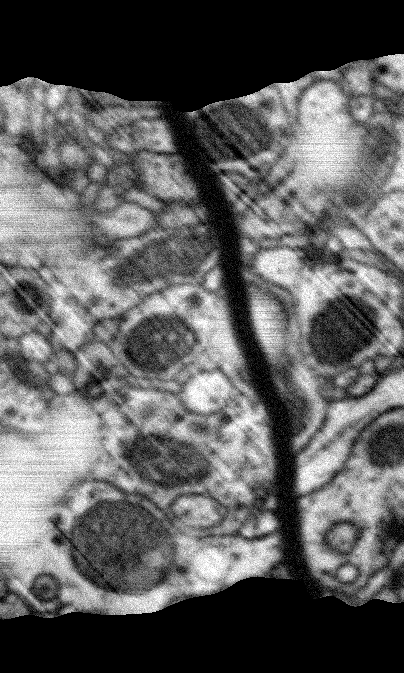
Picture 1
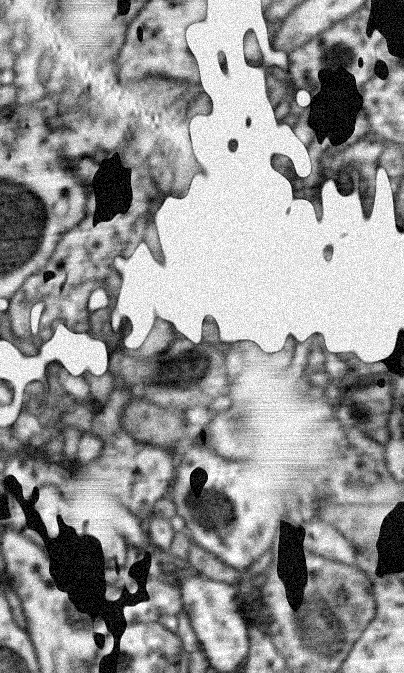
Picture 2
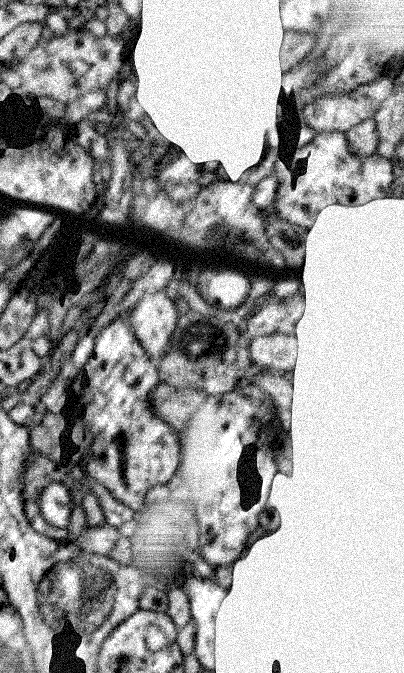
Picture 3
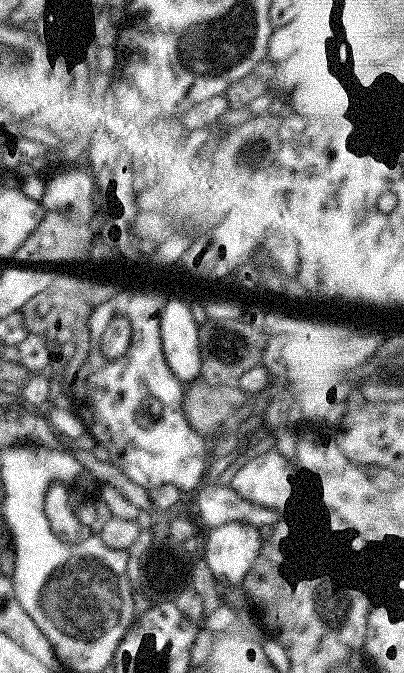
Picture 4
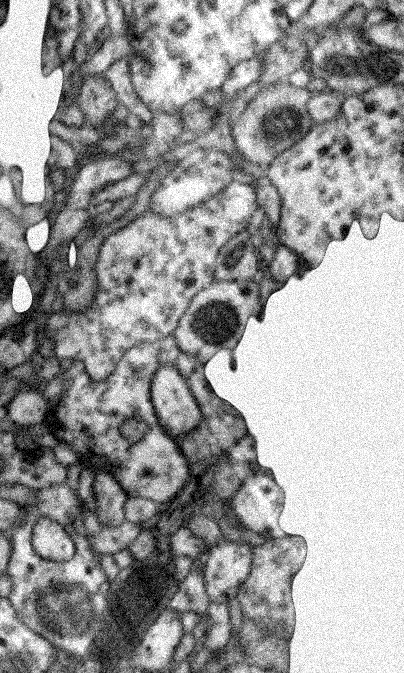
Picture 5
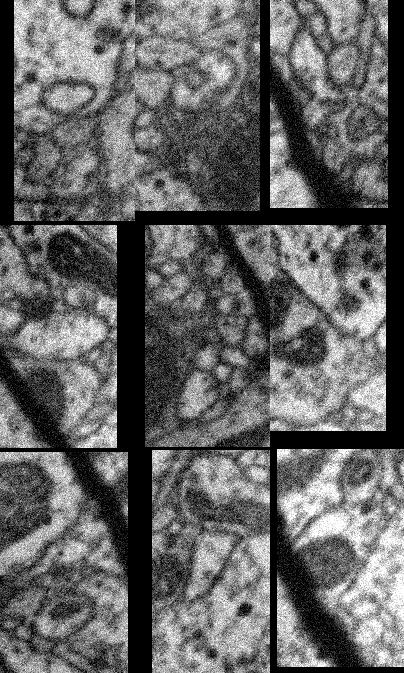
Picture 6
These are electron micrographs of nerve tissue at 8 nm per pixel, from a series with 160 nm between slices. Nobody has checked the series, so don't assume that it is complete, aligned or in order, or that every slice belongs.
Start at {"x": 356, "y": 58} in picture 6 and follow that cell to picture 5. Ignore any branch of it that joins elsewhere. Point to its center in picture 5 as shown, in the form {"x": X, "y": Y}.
{"x": 98, "y": 98}

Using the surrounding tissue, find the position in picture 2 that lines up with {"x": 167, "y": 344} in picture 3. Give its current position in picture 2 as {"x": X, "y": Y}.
{"x": 170, "y": 375}

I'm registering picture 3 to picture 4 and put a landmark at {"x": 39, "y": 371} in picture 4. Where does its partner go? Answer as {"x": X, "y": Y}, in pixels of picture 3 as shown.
{"x": 24, "y": 384}

